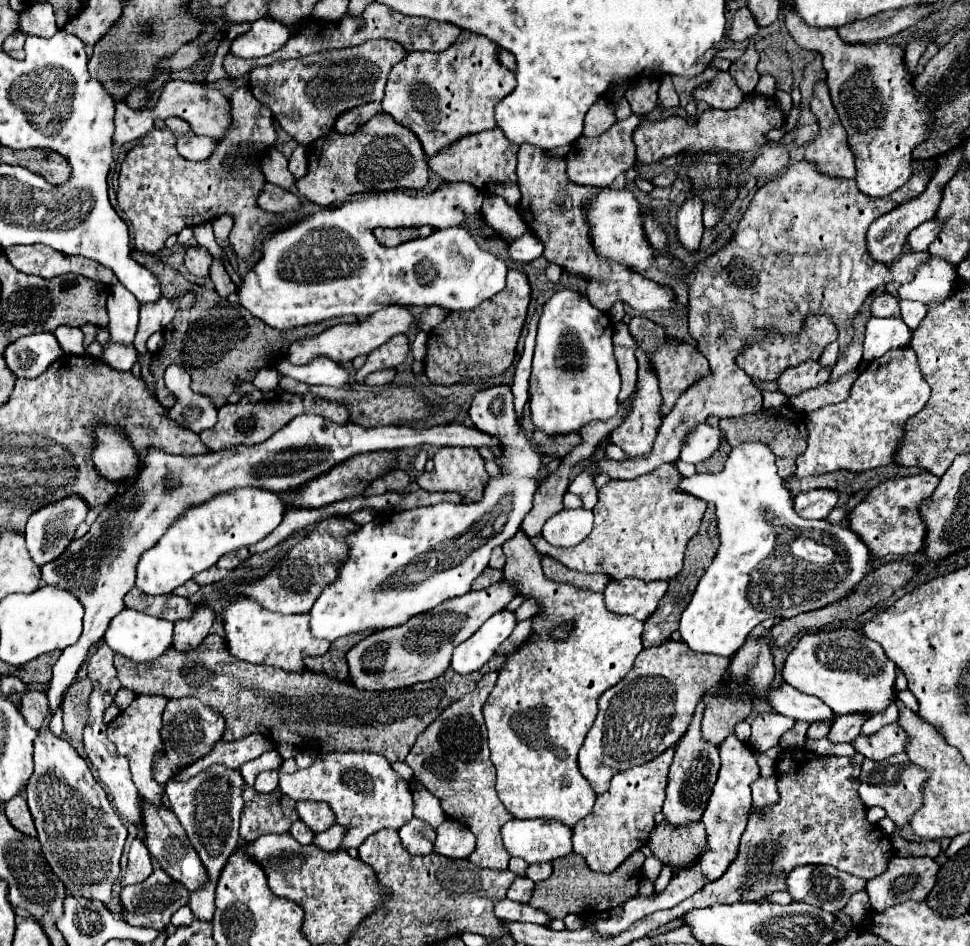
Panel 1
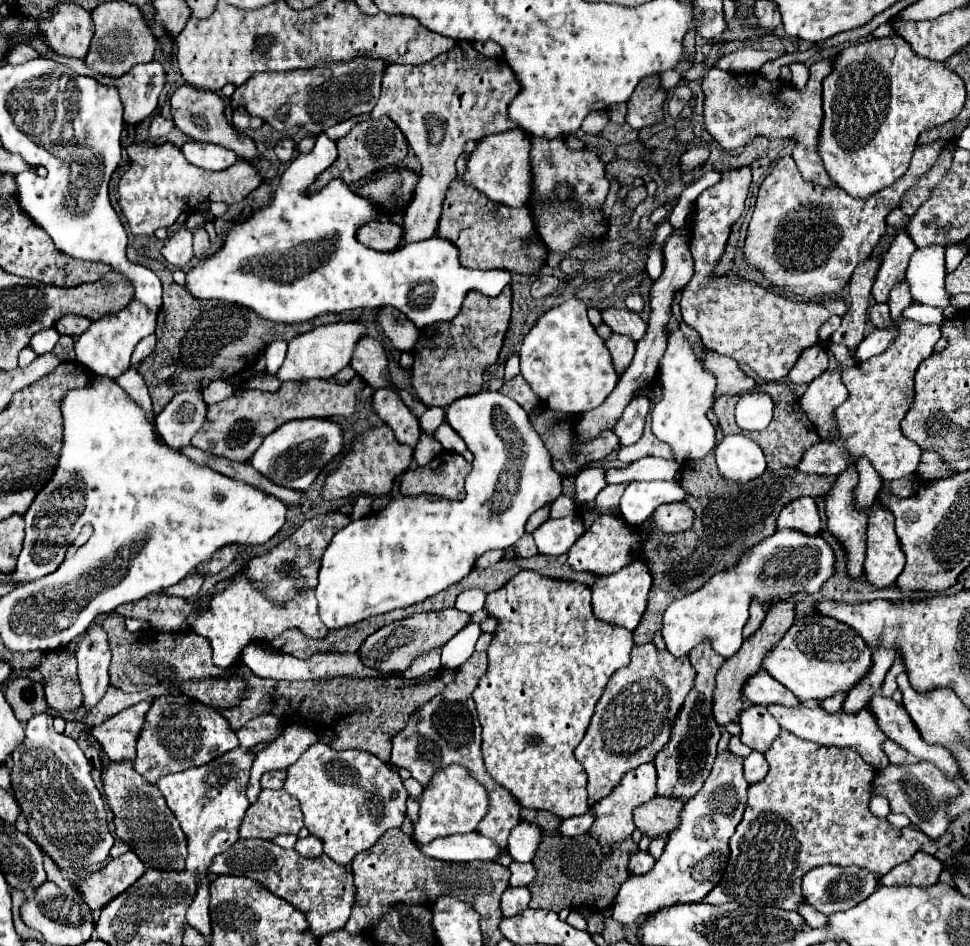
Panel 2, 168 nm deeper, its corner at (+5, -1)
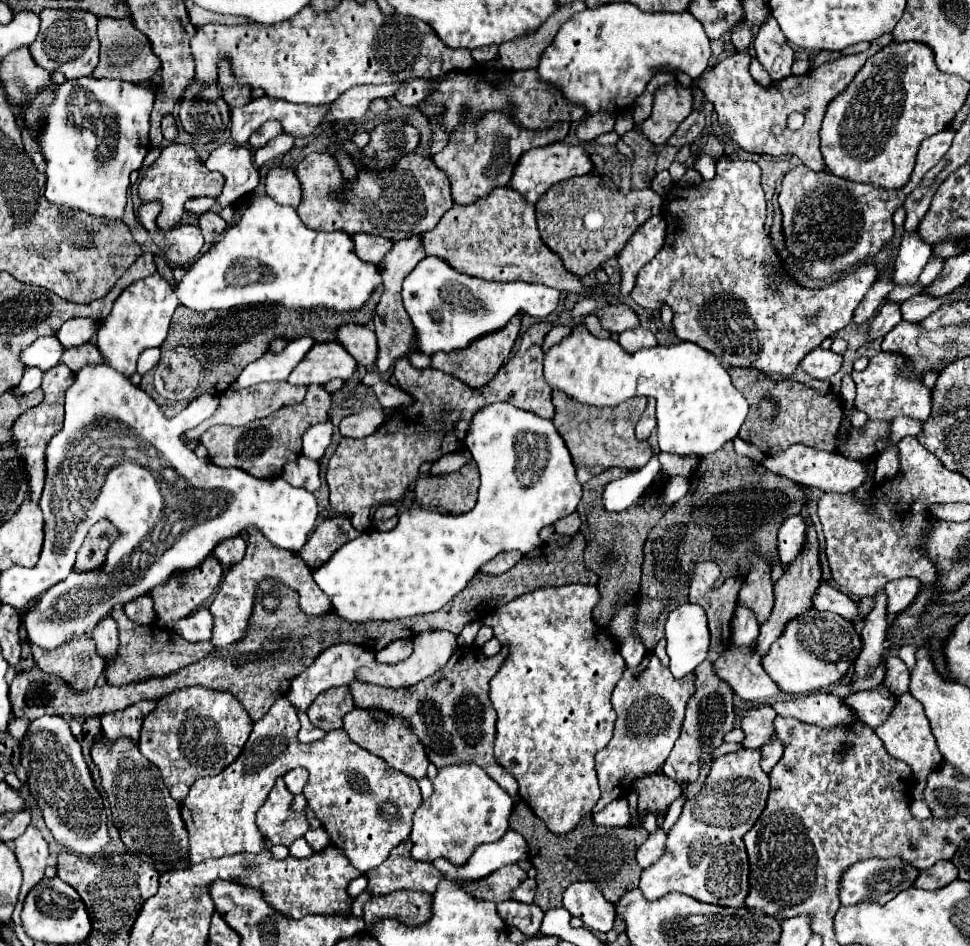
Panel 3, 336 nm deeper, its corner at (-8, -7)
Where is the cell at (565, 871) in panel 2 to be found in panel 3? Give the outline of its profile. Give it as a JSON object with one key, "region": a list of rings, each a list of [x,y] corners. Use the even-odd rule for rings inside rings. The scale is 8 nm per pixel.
{"region":[[[516,804],[510,816],[510,828],[522,834],[530,848],[530,862],[538,868],[536,874],[536,898],[534,902],[542,906],[544,912],[552,908],[562,908],[564,890],[580,880],[592,882],[608,902],[616,904],[628,890],[638,886],[642,868],[636,862],[636,850],[646,842],[648,832],[644,828],[598,828],[592,816],[584,816],[580,824],[570,834],[554,834],[548,826],[536,818],[528,804]],[[636,866],[636,868],[634,868]]]}

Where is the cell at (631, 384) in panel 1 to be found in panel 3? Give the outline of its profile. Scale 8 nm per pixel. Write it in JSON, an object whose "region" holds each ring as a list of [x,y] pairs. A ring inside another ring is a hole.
{"region":[[[644,326],[622,332],[618,342],[620,342],[620,346],[622,346],[628,354],[634,354],[634,352],[638,352],[638,350],[642,350],[642,348],[652,348],[652,346],[658,344],[656,338],[654,338],[654,334],[652,334],[648,328],[644,328]]]}

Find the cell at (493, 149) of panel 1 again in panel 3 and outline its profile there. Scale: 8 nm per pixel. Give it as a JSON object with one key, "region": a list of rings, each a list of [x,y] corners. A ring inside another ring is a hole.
{"region":[[[554,142],[554,144],[532,148],[532,150],[524,152],[518,158],[518,162],[516,162],[514,170],[512,170],[508,186],[512,190],[520,192],[530,204],[536,204],[548,192],[548,188],[552,188],[556,182],[572,178],[572,176],[588,174],[590,170],[592,170],[592,160],[590,160],[584,146],[580,146],[580,144],[568,146],[568,144],[562,144],[562,142]]]}

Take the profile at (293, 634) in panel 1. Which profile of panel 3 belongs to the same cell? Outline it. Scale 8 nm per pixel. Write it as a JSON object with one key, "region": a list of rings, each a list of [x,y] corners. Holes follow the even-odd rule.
{"region":[[[248,530],[248,540],[250,540],[250,550],[246,550],[246,556],[242,558],[242,562],[238,562],[236,566],[232,566],[232,570],[226,572],[224,580],[218,586],[216,598],[210,604],[210,612],[214,616],[212,644],[216,650],[226,648],[226,646],[246,638],[258,586],[260,586],[260,582],[264,582],[268,578],[274,578],[276,582],[282,582],[282,584],[294,588],[300,594],[300,610],[308,618],[326,616],[332,608],[328,602],[328,596],[314,582],[312,570],[304,564],[304,560],[296,552],[288,552],[288,550],[280,550],[278,546],[272,546],[272,542],[268,542],[258,530]]]}

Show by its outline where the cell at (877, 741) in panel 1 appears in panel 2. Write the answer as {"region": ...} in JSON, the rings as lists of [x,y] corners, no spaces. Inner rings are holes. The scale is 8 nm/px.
{"region":[[[799,702],[799,708],[781,708],[781,704],[771,704],[771,706],[767,706],[767,710],[777,718],[781,728],[793,732],[799,738],[805,738],[805,740],[811,740],[811,742],[817,742],[823,746],[855,746],[859,750],[859,754],[863,756],[863,760],[879,770],[889,764],[887,756],[883,752],[885,734],[881,732],[881,728],[877,726],[877,722],[869,710],[855,712],[855,714],[847,714],[847,712],[839,710],[835,714],[829,714],[819,704],[815,704],[811,708],[811,704],[807,704],[807,702]]]}

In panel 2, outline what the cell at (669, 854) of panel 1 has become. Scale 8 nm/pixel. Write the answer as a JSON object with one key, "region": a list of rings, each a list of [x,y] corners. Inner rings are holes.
{"region":[[[655,794],[649,802],[635,808],[633,820],[643,834],[655,838],[657,834],[667,834],[675,826],[679,826],[681,808],[683,800],[669,800],[665,796]]]}

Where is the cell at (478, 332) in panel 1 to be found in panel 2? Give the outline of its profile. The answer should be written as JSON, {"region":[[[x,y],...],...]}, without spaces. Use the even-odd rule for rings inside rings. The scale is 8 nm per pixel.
{"region":[[[505,286],[505,290],[497,298],[487,298],[487,296],[481,296],[479,292],[469,292],[461,306],[461,312],[451,322],[439,322],[421,330],[421,346],[419,346],[419,354],[413,354],[415,364],[411,370],[411,382],[421,402],[429,408],[431,406],[445,408],[461,396],[477,394],[483,388],[485,368],[495,364],[499,358],[499,350],[503,346],[509,318],[511,318],[511,288]]]}

